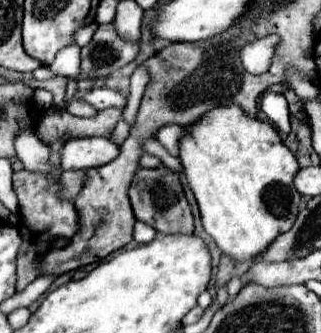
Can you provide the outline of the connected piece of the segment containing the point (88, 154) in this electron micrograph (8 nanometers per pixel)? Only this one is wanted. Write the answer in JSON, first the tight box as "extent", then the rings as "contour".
{"extent":[62,137,120,169],"contour":[[[76,137],[62,147],[62,169],[92,169],[110,163],[120,149],[104,137]]]}

